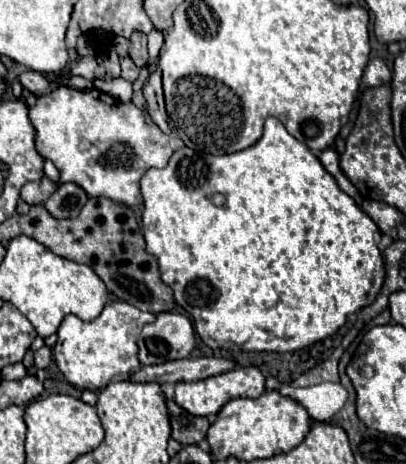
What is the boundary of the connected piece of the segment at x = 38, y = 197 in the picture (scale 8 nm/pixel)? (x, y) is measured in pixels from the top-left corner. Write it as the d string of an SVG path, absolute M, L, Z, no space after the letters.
M42 177L40 181L32 181L32 183L24 185L24 189L22 189L22 199L24 199L28 205L40 205L40 203L44 203L56 189L58 189L58 183L50 181L48 177Z

